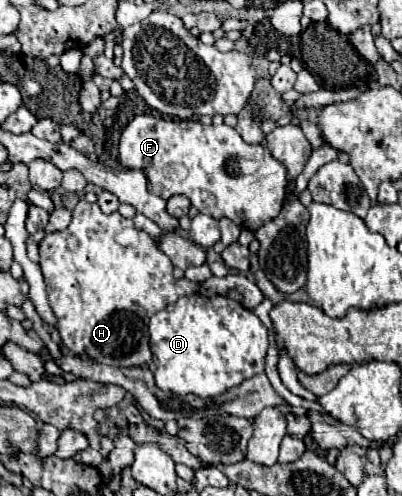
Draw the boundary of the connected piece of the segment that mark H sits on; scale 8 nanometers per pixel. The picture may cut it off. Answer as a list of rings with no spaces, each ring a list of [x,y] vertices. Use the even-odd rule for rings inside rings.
[[[81,200],[73,210],[71,224],[65,230],[51,232],[41,240],[39,264],[45,276],[49,304],[57,316],[57,330],[65,348],[69,348],[73,354],[87,354],[89,358],[109,366],[147,366],[151,360],[147,330],[149,318],[181,296],[199,292],[199,286],[185,278],[175,280],[171,260],[157,248],[155,240],[147,232],[137,230],[137,242],[121,244],[119,234],[125,228],[133,228],[129,218],[123,218],[119,212],[103,214],[97,204]]]

